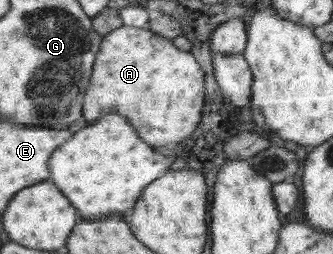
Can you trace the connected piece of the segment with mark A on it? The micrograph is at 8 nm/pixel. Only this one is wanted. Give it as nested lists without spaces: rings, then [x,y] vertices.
[[[127,26],[111,32],[104,38],[103,48],[99,52],[99,64],[95,66],[95,76],[91,82],[91,92],[87,92],[87,108],[85,118],[95,122],[111,112],[119,112],[131,118],[137,132],[143,134],[143,140],[153,144],[156,148],[165,146],[171,148],[183,143],[199,129],[203,112],[207,106],[205,101],[205,72],[198,57],[192,51],[181,50],[173,44],[173,40],[149,27],[139,28]]]

